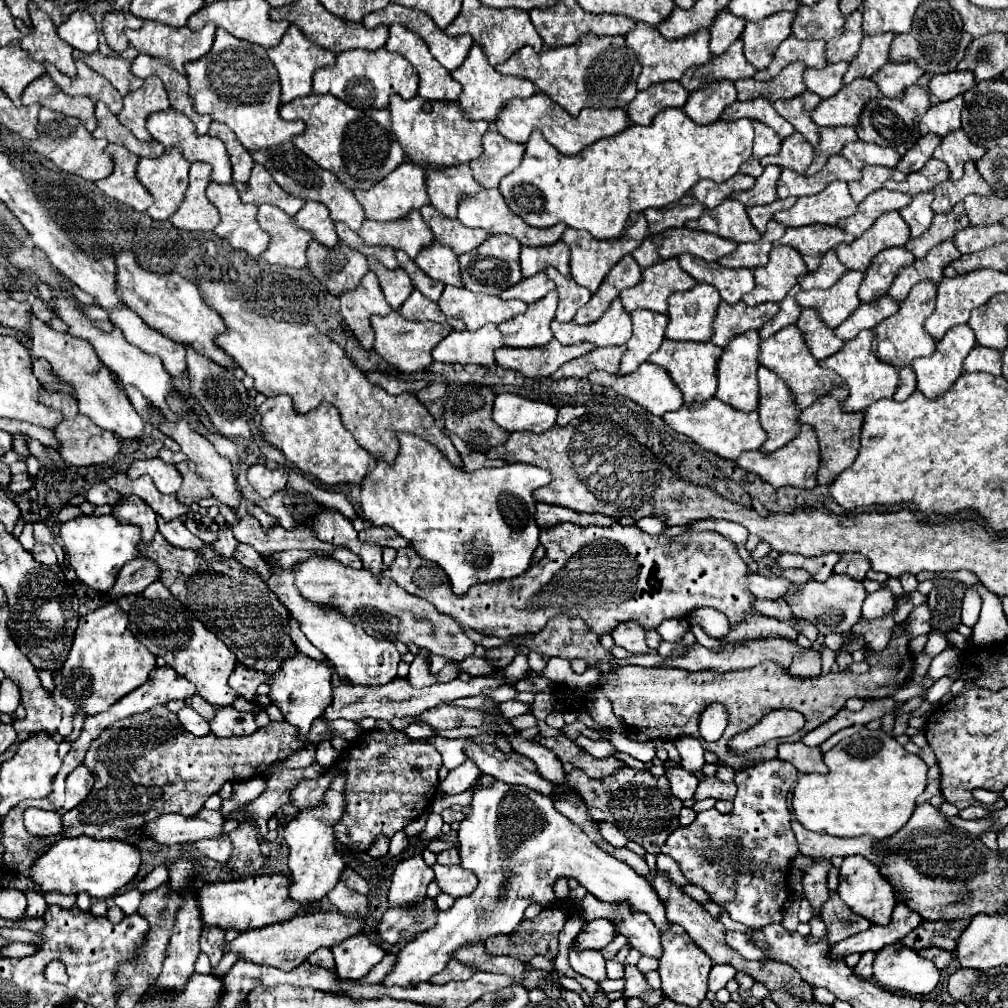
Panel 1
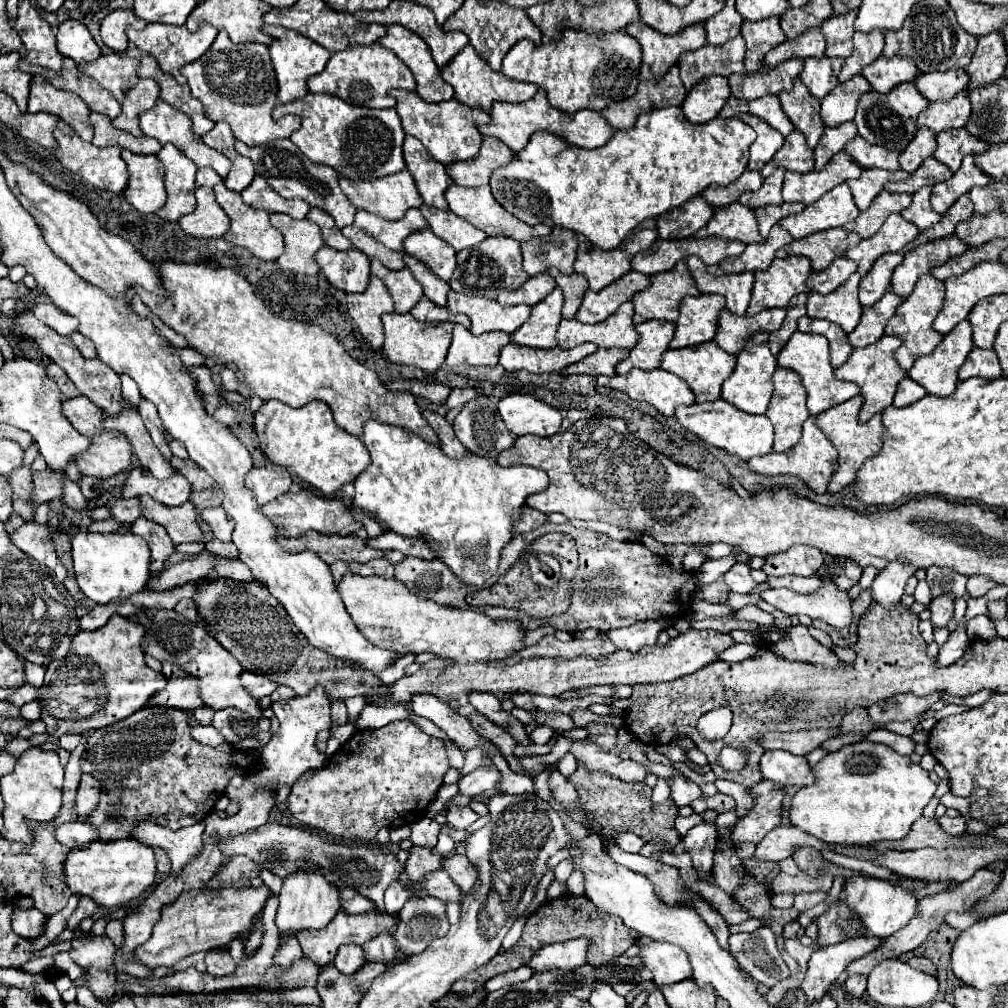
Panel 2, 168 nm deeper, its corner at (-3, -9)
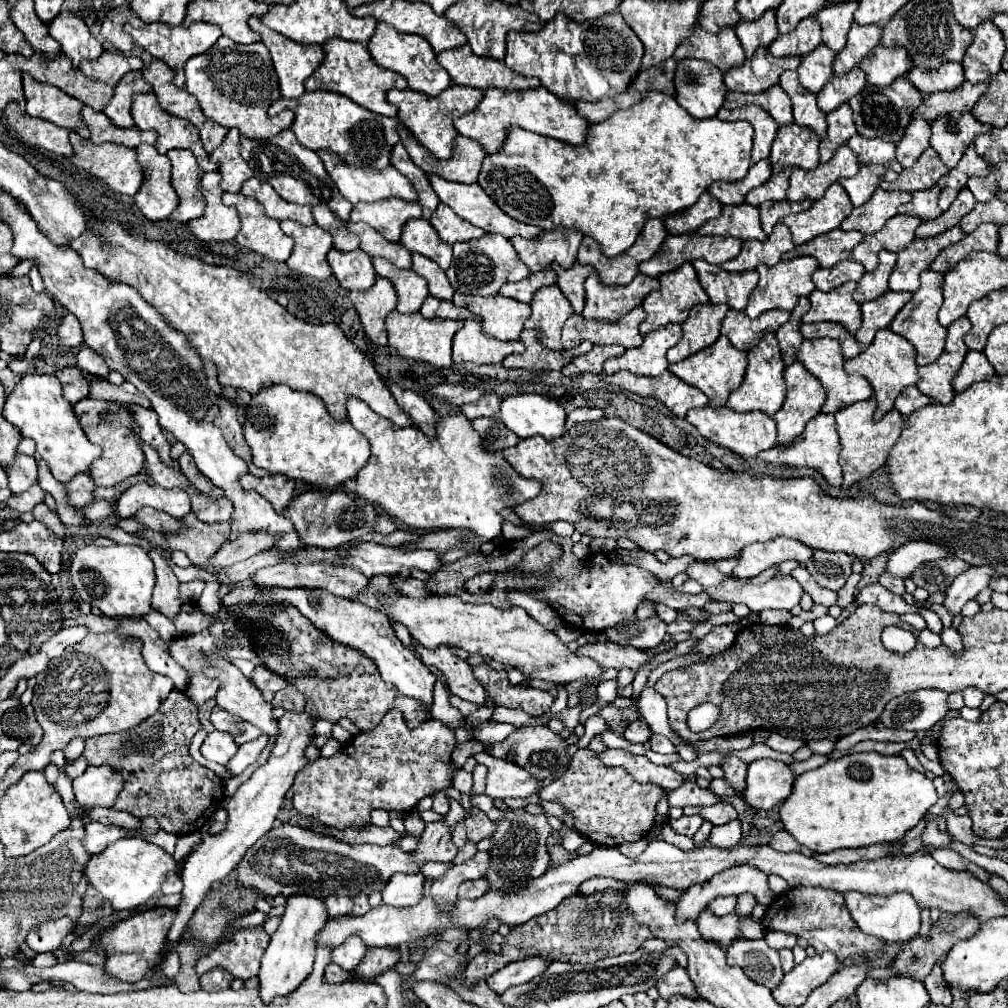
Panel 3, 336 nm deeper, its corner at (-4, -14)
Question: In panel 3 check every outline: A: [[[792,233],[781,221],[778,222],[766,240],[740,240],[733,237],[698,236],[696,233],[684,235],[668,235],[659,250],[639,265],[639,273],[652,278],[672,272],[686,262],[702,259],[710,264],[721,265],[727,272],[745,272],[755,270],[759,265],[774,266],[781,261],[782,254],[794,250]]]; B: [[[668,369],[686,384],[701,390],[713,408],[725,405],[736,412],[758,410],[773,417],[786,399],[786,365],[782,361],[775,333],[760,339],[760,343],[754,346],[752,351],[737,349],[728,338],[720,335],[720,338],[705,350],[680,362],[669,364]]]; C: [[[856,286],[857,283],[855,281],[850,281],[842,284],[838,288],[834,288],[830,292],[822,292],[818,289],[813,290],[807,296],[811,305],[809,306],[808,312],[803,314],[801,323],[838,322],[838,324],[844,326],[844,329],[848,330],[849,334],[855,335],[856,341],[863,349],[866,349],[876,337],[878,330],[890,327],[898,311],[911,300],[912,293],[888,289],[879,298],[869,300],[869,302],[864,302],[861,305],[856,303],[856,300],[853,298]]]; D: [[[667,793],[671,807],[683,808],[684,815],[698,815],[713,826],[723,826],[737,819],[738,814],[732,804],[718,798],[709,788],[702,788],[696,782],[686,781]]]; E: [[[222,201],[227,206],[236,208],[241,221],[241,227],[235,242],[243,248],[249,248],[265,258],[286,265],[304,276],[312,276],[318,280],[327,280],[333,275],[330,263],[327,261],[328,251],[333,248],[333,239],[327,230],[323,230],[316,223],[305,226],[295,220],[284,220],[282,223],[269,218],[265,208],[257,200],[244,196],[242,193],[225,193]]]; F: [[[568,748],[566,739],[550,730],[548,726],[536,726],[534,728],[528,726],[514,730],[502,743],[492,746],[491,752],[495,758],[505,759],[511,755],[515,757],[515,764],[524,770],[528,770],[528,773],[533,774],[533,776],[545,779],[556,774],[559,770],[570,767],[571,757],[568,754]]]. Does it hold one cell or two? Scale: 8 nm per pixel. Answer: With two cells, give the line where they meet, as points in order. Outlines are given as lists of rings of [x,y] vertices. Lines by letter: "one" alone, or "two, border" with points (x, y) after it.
A: two, border (743, 241), (739, 252), (721, 265)
B: two, border (747, 351), (747, 365), (743, 378), (729, 395), (725, 404)
C: two, border (861, 305), (861, 323), (855, 334)
D: two, border (726, 803), (719, 802), (707, 806), (694, 805), (683, 808)
E: two, border (280, 222), (279, 226), (281, 229), (293, 240), (293, 247), (285, 260), (286, 262)
F: one

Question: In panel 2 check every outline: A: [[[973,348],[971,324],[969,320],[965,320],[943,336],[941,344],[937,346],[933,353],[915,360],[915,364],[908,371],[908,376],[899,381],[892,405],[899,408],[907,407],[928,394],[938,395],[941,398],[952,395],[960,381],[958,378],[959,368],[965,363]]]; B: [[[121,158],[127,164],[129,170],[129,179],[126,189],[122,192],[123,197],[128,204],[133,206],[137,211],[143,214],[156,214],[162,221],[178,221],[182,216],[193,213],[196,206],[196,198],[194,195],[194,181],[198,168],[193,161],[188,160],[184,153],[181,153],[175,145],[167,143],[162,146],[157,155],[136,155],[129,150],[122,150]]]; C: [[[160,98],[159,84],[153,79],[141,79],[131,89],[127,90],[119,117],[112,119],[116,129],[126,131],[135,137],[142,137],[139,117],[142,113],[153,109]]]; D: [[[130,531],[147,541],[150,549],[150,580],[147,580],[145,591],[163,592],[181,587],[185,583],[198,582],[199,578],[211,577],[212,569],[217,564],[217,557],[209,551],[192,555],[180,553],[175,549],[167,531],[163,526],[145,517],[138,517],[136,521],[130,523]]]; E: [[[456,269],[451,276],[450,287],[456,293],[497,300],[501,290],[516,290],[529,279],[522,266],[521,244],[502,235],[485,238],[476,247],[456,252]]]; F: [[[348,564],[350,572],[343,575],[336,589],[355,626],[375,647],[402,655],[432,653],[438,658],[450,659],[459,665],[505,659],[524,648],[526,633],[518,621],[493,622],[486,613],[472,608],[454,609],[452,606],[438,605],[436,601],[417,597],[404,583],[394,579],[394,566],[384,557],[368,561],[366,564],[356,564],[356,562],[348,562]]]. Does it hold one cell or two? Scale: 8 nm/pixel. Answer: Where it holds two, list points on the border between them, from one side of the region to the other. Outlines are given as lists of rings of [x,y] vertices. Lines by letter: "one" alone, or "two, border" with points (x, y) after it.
A: two, border (907, 376), (912, 378), (927, 394)
B: two, border (156, 156), (159, 167), (163, 171), (162, 179), (165, 192), (165, 201), (156, 213)
C: one
D: two, border (176, 550), (165, 560), (160, 571), (150, 574)
E: one
F: two, border (349, 572), (365, 576), (378, 575), (393, 578)

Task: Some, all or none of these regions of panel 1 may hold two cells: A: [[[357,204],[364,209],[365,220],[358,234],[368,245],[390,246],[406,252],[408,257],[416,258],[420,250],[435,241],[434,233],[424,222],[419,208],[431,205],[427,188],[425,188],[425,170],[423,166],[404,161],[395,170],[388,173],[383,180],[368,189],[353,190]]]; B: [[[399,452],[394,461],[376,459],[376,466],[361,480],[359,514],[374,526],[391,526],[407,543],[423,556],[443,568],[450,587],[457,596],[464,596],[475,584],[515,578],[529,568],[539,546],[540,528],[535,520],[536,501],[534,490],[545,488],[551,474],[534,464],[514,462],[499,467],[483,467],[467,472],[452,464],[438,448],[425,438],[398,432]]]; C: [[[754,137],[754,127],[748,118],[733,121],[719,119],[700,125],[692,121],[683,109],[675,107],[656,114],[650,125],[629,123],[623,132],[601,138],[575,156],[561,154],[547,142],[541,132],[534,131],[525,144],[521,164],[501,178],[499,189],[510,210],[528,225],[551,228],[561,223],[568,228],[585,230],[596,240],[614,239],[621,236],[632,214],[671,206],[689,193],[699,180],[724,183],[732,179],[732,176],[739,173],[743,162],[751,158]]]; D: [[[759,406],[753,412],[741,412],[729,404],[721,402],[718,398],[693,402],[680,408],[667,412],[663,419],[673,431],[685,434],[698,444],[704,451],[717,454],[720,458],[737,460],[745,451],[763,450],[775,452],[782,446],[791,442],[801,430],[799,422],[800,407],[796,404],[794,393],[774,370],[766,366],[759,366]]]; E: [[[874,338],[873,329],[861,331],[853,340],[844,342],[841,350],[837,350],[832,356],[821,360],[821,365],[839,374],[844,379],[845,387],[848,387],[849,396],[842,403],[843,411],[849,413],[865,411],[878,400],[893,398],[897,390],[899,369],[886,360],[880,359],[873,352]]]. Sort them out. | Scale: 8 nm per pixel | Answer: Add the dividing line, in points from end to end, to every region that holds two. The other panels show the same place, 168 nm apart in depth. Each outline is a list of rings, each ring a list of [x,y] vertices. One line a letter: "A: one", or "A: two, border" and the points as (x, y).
A: two, border (418, 209), (413, 208), (400, 219), (389, 221), (365, 219)
B: one
C: one
D: two, border (757, 410), (759, 423), (767, 434), (761, 449)
E: one

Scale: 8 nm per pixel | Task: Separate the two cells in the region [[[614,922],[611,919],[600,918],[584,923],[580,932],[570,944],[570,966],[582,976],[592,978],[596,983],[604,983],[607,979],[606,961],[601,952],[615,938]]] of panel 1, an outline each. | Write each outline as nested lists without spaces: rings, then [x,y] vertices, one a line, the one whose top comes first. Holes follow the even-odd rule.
[[[606,918],[584,923],[584,926],[577,934],[578,936],[572,940],[570,950],[577,952],[602,950],[616,936],[613,925],[613,920]]]
[[[571,950],[569,952],[570,966],[582,976],[592,978],[596,983],[604,983],[607,979],[605,970],[606,961],[599,950],[577,952]]]

